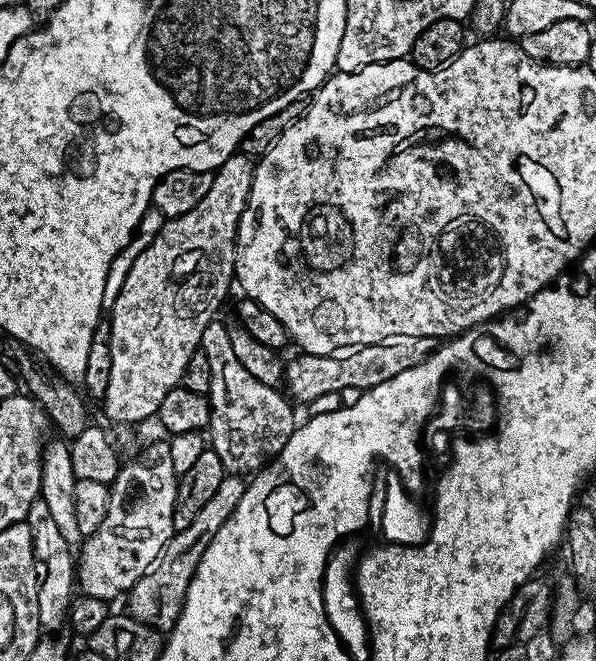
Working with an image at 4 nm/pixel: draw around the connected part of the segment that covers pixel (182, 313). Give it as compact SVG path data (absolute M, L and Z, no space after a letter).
M244 153L231 155L213 172L210 190L198 206L186 214L169 217L154 241L138 254L138 258L134 258L130 274L126 274L126 282L122 282L122 290L118 290L118 298L110 306L112 365L102 401L107 418L122 424L120 426L130 426L126 424L148 419L151 421L155 417L158 406L162 406L162 398L166 398L166 394L170 394L170 390L183 381L186 362L190 362L192 355L201 347L202 330L206 330L208 321L217 319L216 312L234 284L238 255L237 228L240 215L248 203L254 168L255 161Z

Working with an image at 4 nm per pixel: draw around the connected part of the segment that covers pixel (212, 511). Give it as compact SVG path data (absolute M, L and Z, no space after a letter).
M225 475L224 480L218 485L218 490L202 506L202 511L194 517L194 522L186 526L186 530L175 533L164 551L160 553L159 560L149 568L142 578L127 593L127 615L142 622L147 628L161 634L171 632L172 627L178 622L178 614L182 614L182 606L186 602L186 590L190 586L190 578L194 578L194 570L198 570L198 562L202 562L202 554L206 554L206 546L222 530L222 522L234 514L234 506L238 506L244 493L245 481L239 476Z

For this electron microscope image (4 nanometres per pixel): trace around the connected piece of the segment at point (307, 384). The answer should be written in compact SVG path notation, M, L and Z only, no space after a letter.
M398 334L394 338L386 338L380 344L363 344L331 356L296 354L292 361L287 361L284 370L286 392L293 401L301 400L308 404L311 400L319 401L331 392L344 394L347 388L367 390L382 386L382 382L390 382L390 378L402 374L402 370L410 370L410 366L421 364L433 347L434 340L431 336Z

